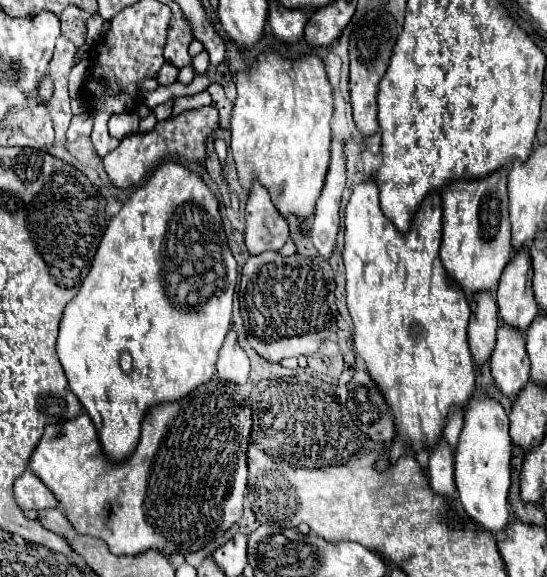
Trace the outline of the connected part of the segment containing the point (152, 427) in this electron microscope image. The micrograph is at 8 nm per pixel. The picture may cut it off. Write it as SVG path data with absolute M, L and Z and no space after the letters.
M215 377L213 381L209 381L209 385L205 385L205 389L197 389L197 393L193 397L187 397L185 401L181 401L177 405L163 405L161 409L151 409L149 417L145 417L145 421L143 421L143 431L141 431L141 441L137 445L137 451L133 453L133 457L129 457L129 461L123 461L119 465L113 465L107 461L107 457L101 451L97 431L95 431L89 415L81 413L79 417L75 417L71 421L45 427L43 437L29 459L29 469L45 483L45 487L49 491L53 491L53 495L59 501L59 507L61 507L63 515L67 517L67 521L71 523L71 527L79 535L103 539L109 545L113 555L129 555L131 557L137 553L145 553L147 549L157 549L165 557L171 557L175 553L181 553L181 555L195 553L195 551L203 549L205 545L209 545L211 541L215 541L217 537L221 537L229 527L239 523L239 519L243 515L243 503L245 503L245 495L247 495L245 449L247 449L247 441L249 441L249 431L251 431L251 409L245 405L247 395L249 395L249 387L229 389L229 385L217 385L217 377Z

